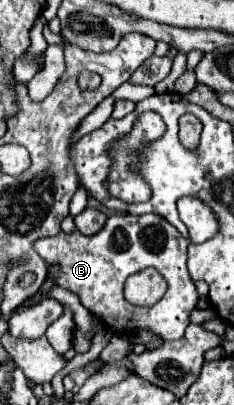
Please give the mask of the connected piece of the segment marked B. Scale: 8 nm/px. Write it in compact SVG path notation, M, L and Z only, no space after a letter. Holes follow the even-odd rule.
M111 215L105 227L87 237L77 229L73 233L59 233L45 237L37 251L47 263L47 271L57 265L55 283L75 293L83 307L101 317L113 331L129 333L147 329L159 335L163 341L175 341L183 337L185 327L191 323L189 315L197 303L197 289L187 273L187 245L189 241L159 215ZM155 267L167 281L167 293L151 307L131 305L123 297L125 279L141 269Z

